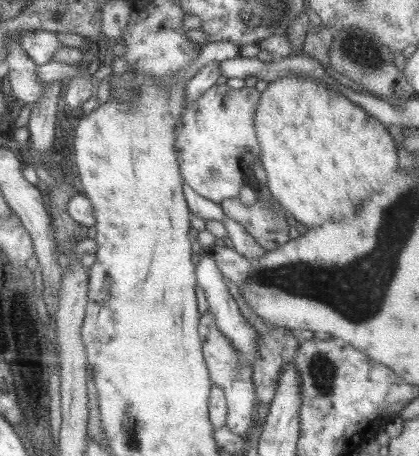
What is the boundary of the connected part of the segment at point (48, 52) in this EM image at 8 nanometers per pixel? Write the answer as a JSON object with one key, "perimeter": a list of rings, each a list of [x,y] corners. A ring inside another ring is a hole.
{"perimeter":[[[28,31],[26,36],[22,36],[21,44],[26,54],[40,66],[48,64],[60,49],[61,44],[58,38],[58,34],[53,31]]]}

